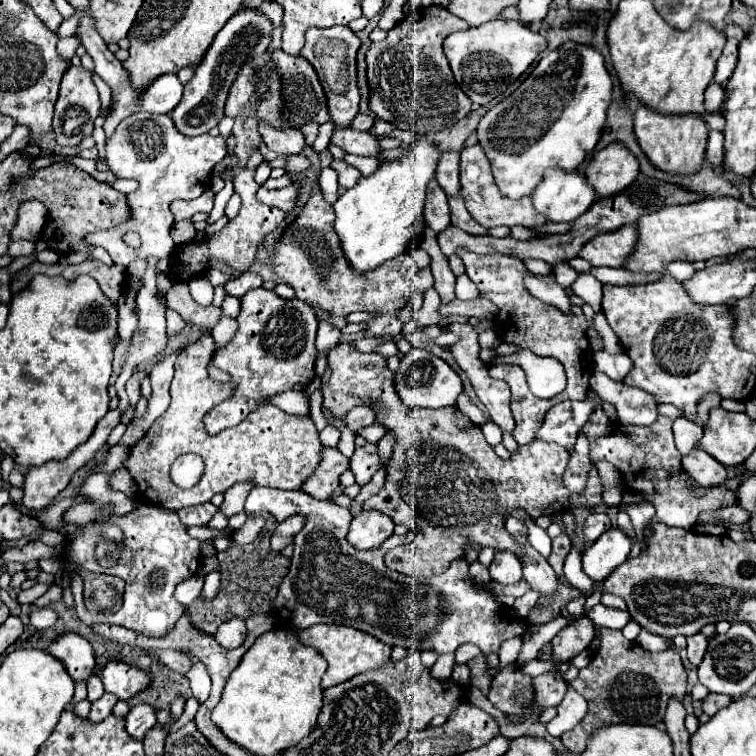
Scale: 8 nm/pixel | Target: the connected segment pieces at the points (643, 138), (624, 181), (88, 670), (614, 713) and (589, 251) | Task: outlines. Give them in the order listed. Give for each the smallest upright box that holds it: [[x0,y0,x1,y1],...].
[[634,105,708,175],[584,143,638,199],[50,633,96,683],[562,629,686,753],[580,225,636,268]]

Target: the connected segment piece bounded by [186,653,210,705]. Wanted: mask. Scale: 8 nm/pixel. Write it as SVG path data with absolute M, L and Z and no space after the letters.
M186 653L190 659L192 659L192 671L188 673L188 679L190 679L190 689L192 689L192 695L198 699L198 703L202 705L206 699L208 699L208 695L210 695L210 677L208 677L208 673L206 673L206 669L204 669L204 665L194 657L194 655L190 655L190 653Z

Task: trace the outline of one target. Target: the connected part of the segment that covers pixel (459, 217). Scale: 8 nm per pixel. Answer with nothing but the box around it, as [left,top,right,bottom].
[448,195,486,235]

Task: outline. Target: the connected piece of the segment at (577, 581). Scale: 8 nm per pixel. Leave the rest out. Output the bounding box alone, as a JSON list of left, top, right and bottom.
[564,547,594,591]

